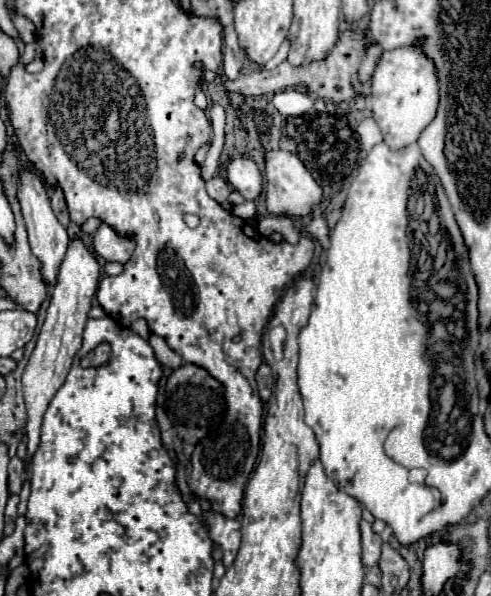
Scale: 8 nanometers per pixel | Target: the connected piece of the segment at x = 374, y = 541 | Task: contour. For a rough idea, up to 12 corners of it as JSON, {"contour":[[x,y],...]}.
{"contour":[[361,521],[363,565],[375,567],[381,557],[381,537]]}

